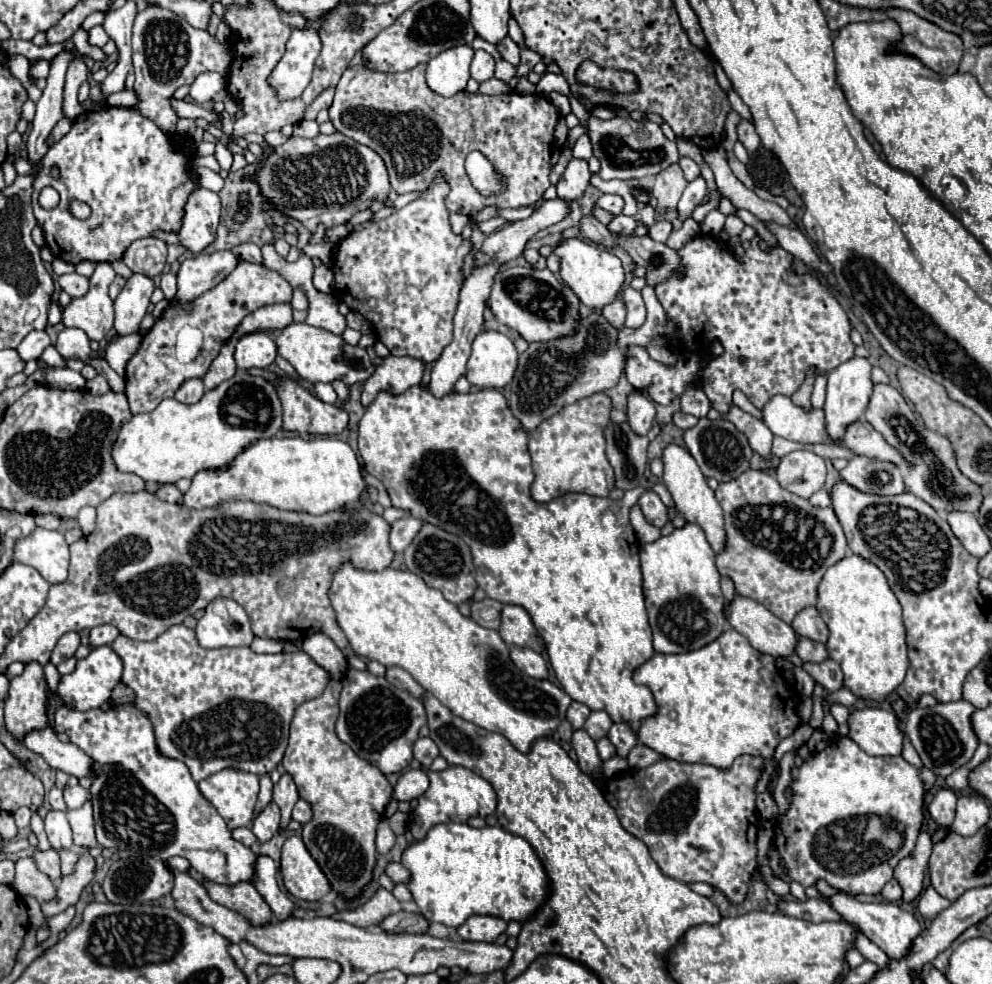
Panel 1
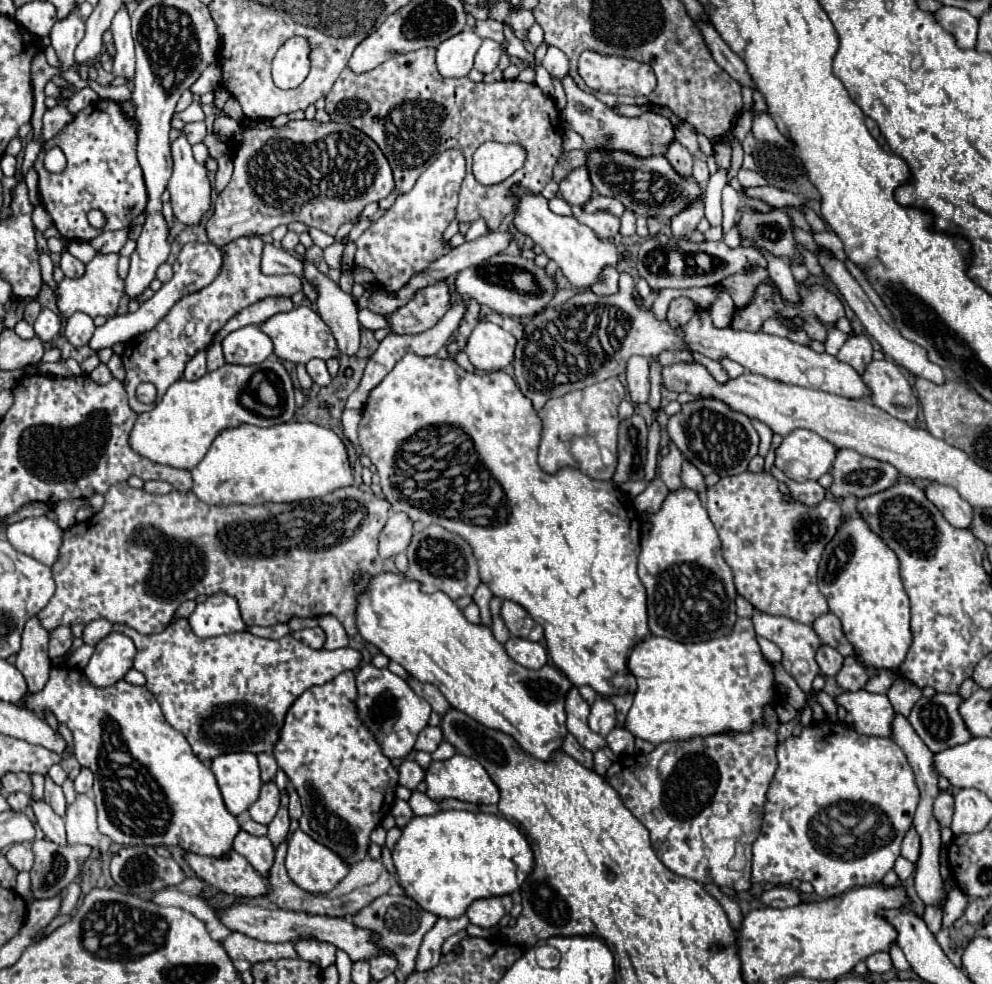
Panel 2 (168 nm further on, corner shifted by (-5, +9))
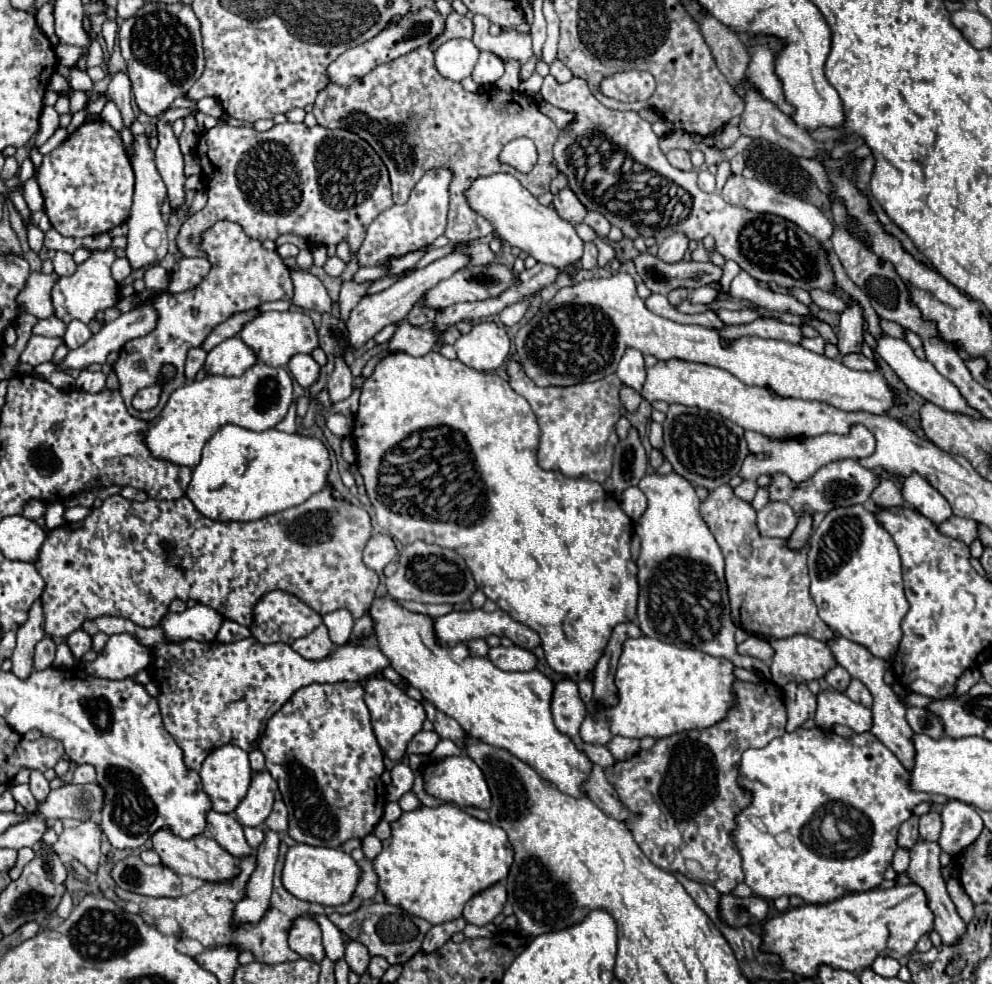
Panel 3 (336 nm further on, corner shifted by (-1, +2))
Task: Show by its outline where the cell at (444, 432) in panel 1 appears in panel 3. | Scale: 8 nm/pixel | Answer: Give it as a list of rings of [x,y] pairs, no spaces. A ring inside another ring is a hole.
[[[429,352],[427,356],[421,358],[413,358],[409,354],[393,354],[383,358],[375,366],[373,374],[365,380],[361,390],[361,400],[359,400],[359,412],[351,436],[355,440],[359,470],[365,478],[367,496],[375,508],[377,522],[403,546],[409,546],[415,540],[423,540],[427,544],[437,544],[459,552],[459,556],[463,556],[467,566],[471,568],[477,588],[483,590],[483,594],[489,600],[497,602],[497,606],[503,608],[513,620],[533,628],[539,634],[546,661],[555,672],[575,682],[589,678],[595,670],[595,664],[599,662],[599,656],[603,656],[603,648],[607,646],[607,640],[611,638],[615,624],[637,618],[637,564],[633,562],[629,552],[631,522],[629,516],[619,508],[619,502],[613,496],[609,496],[599,482],[567,478],[561,472],[545,472],[543,468],[539,468],[537,444],[541,432],[529,402],[523,396],[519,396],[509,386],[509,382],[503,380],[501,376],[489,372],[477,372],[473,368],[467,368],[459,360],[447,360],[439,352]],[[411,432],[419,432],[421,442],[413,448],[403,448],[405,446],[403,442],[407,440],[407,436],[411,436]]]

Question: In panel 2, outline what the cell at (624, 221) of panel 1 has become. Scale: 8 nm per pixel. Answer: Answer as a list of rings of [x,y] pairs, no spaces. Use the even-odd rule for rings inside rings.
[[[577,205],[571,207],[571,209],[573,209],[573,215],[579,221],[583,221],[587,227],[591,227],[599,239],[605,241],[605,239],[611,239],[613,235],[617,235],[617,231],[619,231],[619,217],[615,217],[611,213],[605,213],[605,211],[589,215],[589,213],[583,213],[583,209],[577,207]]]

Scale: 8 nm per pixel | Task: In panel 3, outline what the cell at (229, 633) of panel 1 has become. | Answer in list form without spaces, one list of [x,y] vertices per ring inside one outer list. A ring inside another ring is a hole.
[[[195,604],[193,608],[187,608],[183,614],[169,612],[161,628],[169,640],[199,640],[199,642],[211,642],[217,638],[217,632],[225,618],[211,606]]]

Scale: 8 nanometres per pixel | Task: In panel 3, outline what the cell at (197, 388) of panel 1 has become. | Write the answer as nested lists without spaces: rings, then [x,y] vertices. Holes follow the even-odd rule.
[[[191,348],[187,354],[187,364],[185,364],[185,378],[195,380],[195,374],[203,368],[207,358],[207,352],[201,348]]]

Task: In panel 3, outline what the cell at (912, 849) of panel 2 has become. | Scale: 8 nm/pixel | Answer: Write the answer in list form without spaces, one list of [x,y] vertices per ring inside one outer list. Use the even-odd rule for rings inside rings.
[[[911,816],[907,822],[901,824],[899,828],[899,838],[897,838],[897,844],[899,848],[905,848],[905,850],[911,850],[911,846],[917,842],[919,838],[919,816]]]

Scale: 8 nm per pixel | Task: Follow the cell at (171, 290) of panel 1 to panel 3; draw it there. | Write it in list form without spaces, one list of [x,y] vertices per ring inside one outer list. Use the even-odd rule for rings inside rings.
[[[155,264],[155,266],[149,266],[145,270],[145,278],[143,280],[145,280],[147,288],[151,288],[155,292],[163,292],[169,286],[169,272],[163,266]]]

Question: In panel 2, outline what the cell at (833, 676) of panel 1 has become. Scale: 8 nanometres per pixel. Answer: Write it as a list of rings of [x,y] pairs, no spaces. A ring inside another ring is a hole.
[[[845,657],[843,669],[837,673],[835,679],[845,691],[861,691],[865,687],[865,683],[869,681],[869,673],[857,659]]]

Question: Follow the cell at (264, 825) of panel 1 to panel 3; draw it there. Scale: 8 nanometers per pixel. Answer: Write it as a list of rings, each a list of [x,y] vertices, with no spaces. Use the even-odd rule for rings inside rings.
[[[267,770],[257,772],[251,780],[247,796],[241,800],[241,804],[235,810],[235,816],[239,816],[237,820],[243,826],[251,826],[251,828],[263,826],[263,822],[267,820],[267,816],[271,814],[271,808],[273,808],[275,788],[277,788],[277,784]]]

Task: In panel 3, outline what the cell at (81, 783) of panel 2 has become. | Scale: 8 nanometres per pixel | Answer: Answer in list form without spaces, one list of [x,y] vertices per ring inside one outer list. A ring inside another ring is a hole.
[[[89,764],[77,766],[71,784],[89,784],[89,782],[95,782],[95,768]]]

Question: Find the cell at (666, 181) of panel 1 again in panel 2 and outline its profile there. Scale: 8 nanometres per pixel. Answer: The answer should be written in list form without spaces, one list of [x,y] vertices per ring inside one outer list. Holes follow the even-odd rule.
[[[675,141],[675,143],[669,145],[669,149],[667,149],[667,159],[671,161],[671,165],[675,167],[677,173],[683,173],[685,177],[691,175],[693,157],[691,157],[691,153],[689,153],[679,141]]]

